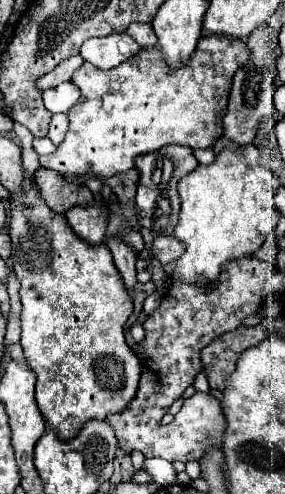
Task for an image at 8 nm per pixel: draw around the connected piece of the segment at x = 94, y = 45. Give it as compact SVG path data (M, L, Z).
M126 32L104 36L104 38L90 38L80 48L80 56L86 62L104 70L122 64L126 58L132 58L138 52L140 46Z

